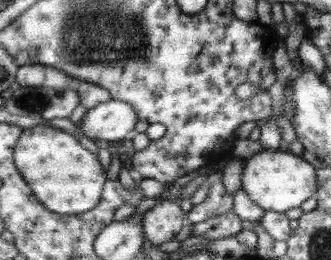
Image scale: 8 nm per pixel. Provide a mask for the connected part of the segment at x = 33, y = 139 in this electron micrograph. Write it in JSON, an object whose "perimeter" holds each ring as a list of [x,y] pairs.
{"perimeter":[[[51,125],[23,130],[21,144],[17,144],[16,167],[21,168],[37,199],[61,216],[87,212],[97,206],[108,179],[97,154],[84,148],[73,135]]]}

